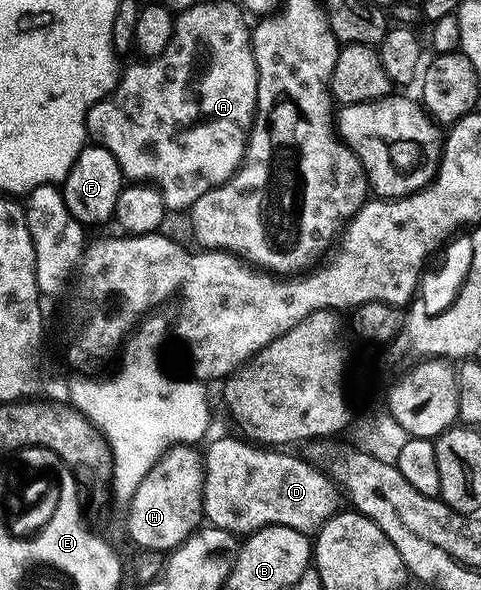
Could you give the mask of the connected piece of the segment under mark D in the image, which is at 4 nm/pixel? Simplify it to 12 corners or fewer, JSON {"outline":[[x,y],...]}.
{"outline":[[243,437],[203,451],[204,517],[315,535],[341,509],[323,469]]}

